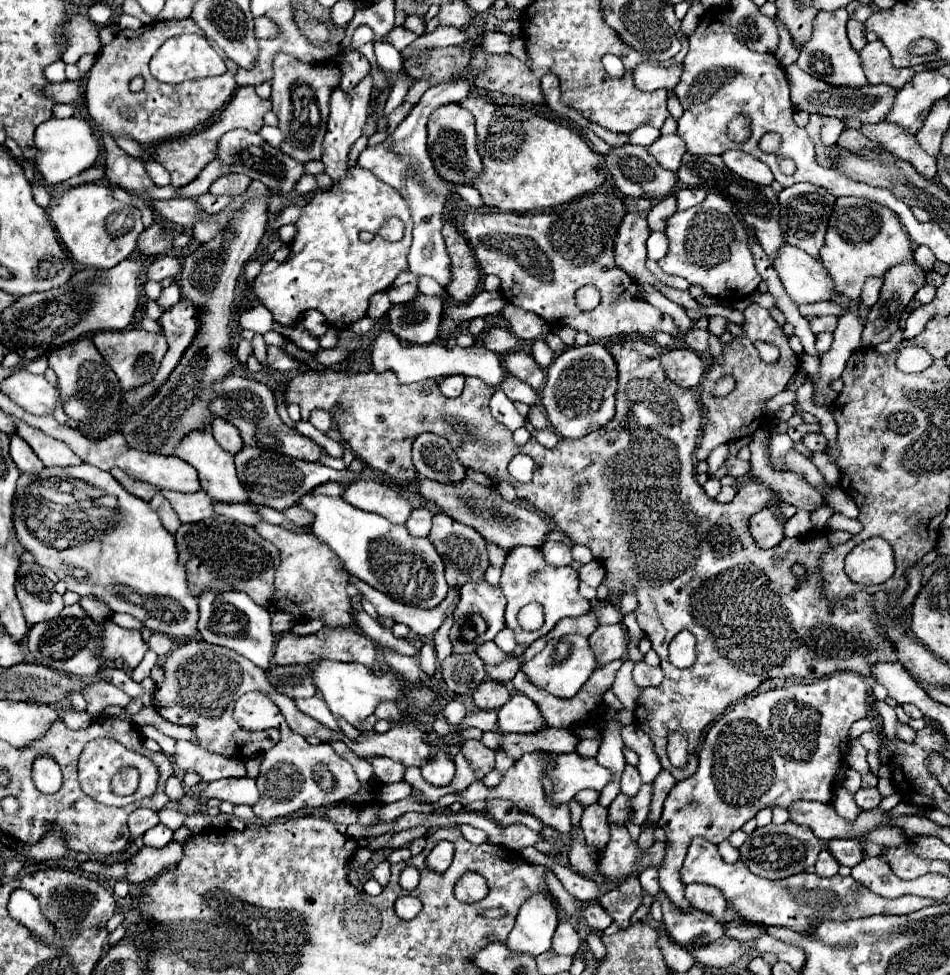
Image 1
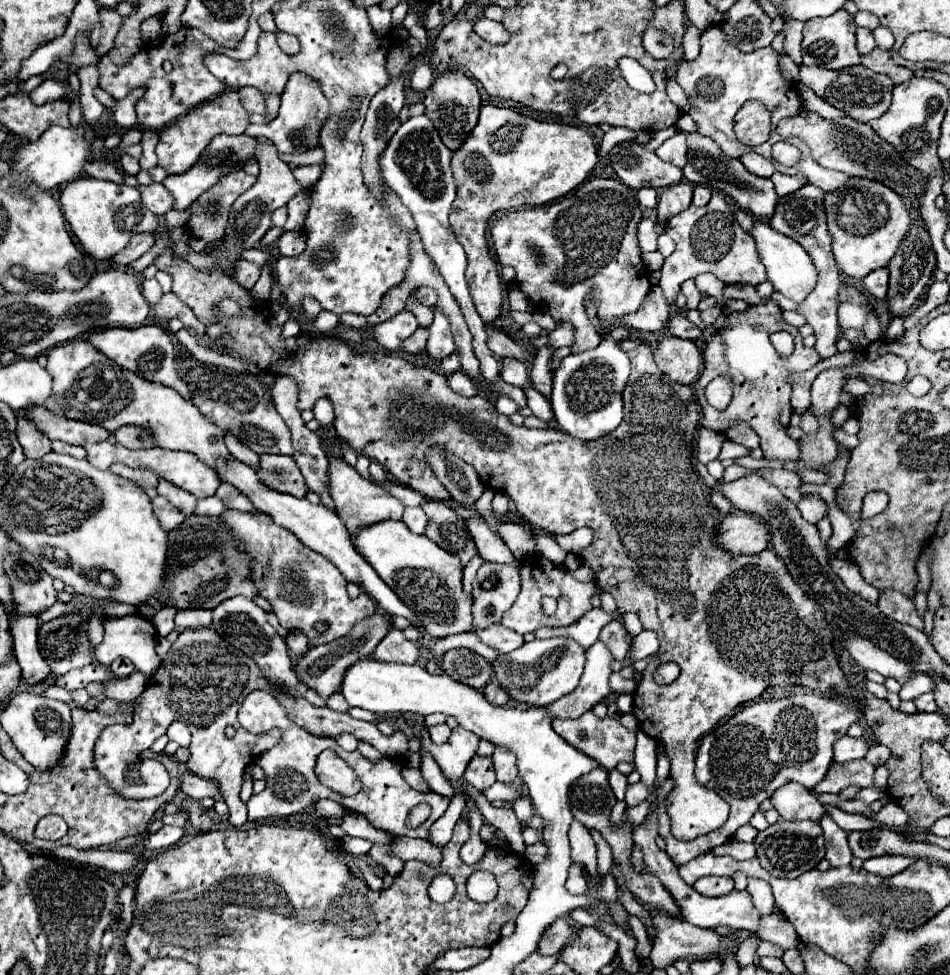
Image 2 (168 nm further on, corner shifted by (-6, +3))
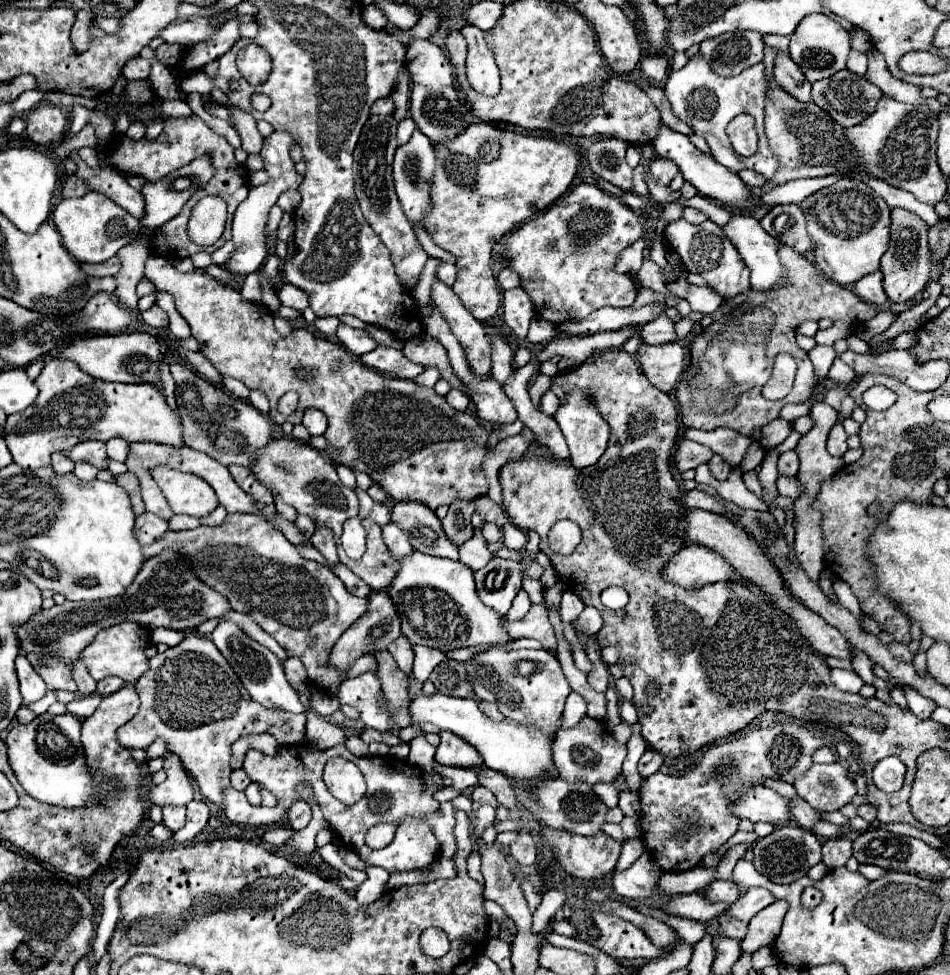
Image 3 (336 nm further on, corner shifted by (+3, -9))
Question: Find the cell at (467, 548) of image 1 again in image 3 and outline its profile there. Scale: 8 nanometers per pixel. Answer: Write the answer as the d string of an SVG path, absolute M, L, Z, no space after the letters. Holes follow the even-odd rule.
M401 501L393 505L393 523L399 525L409 537L413 549L433 555L433 557L447 557L457 561L459 547L445 535L441 521L437 515L417 501Z

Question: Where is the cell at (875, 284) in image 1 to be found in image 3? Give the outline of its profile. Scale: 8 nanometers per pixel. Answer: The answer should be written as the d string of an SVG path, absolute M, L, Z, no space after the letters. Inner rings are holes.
M875 271L873 275L869 273L863 279L859 279L855 283L855 293L863 301L867 301L871 305L883 305L887 301L887 295L883 291L883 275L881 275L881 271Z

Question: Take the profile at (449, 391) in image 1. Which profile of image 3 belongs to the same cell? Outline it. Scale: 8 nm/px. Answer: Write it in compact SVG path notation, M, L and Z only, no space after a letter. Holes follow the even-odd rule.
M451 389L451 391L445 395L445 399L447 399L447 403L449 403L453 409L457 409L457 411L465 411L467 405L469 405L469 399L467 399L465 393L461 393L459 389Z

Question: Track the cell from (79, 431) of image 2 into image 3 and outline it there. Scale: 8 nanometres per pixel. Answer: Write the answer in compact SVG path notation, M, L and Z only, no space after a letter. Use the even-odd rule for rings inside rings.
M103 441L77 443L69 451L65 451L65 455L71 461L85 461L85 463L95 465L97 469L105 469L107 467L107 455L105 455L105 443Z

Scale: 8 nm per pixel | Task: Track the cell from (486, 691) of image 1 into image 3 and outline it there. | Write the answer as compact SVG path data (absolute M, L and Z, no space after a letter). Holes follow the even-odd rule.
M479 701L479 709L487 715L487 717L491 717L493 721L503 721L505 717L501 715L501 711L497 709L497 705L495 703L487 703L487 701Z

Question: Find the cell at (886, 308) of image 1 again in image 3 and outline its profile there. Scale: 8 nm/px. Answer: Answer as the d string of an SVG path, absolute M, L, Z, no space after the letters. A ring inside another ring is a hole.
M891 209L891 221L891 243L881 259L883 289L891 303L907 303L923 291L931 279L931 253L927 247L929 225L905 209Z

